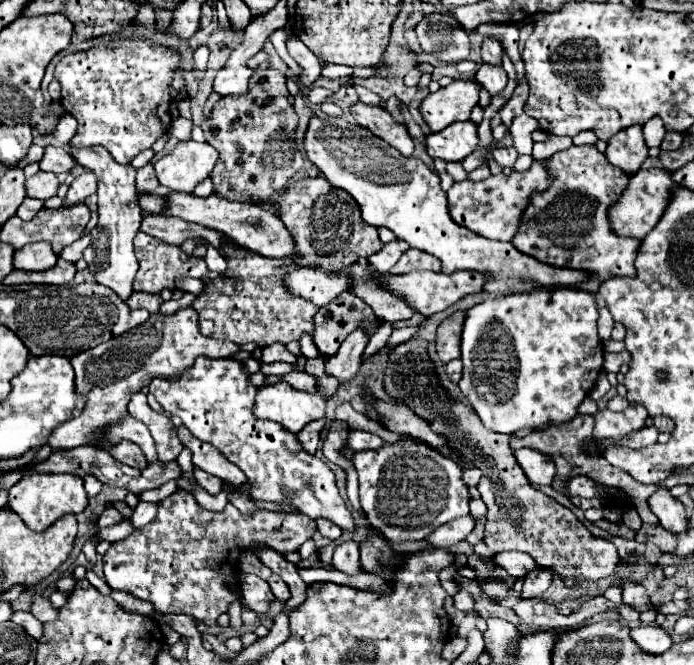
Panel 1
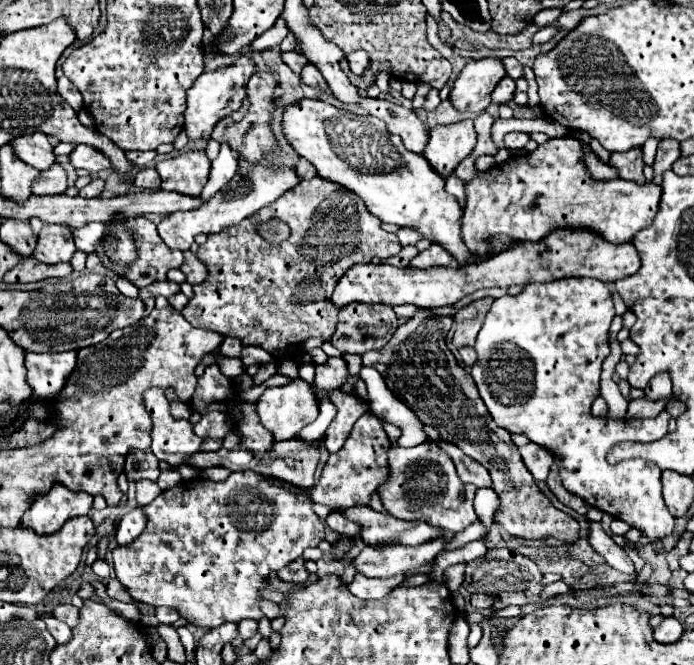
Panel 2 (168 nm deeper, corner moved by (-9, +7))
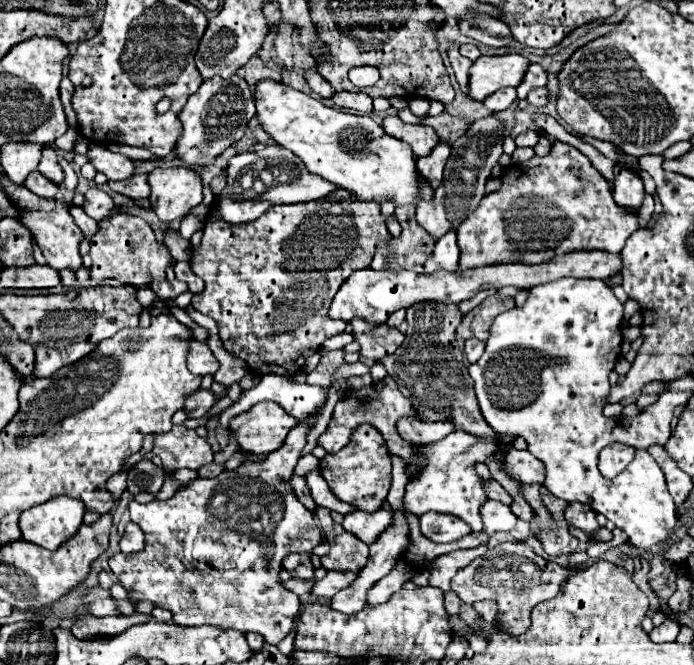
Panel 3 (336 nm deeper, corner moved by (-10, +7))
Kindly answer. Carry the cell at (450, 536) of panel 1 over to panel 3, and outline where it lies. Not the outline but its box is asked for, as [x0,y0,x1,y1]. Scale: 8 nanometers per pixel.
[313,571,357,601]

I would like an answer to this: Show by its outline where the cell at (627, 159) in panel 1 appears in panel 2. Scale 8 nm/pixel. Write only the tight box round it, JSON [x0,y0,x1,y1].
[610,149,644,183]

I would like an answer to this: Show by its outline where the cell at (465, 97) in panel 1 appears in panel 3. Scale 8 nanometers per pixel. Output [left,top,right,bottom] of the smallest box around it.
[469,53,529,101]

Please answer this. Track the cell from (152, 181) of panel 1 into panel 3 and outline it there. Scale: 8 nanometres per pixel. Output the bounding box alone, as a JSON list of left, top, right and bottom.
[109,175,149,201]

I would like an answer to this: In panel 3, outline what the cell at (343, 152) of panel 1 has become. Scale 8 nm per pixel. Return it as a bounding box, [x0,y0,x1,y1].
[255,79,433,205]

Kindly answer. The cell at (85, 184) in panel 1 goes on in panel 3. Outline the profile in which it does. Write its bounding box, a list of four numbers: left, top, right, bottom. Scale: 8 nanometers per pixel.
[83,187,113,221]

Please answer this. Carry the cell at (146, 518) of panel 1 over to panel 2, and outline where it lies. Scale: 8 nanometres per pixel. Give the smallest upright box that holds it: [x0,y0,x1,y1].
[115,507,146,545]

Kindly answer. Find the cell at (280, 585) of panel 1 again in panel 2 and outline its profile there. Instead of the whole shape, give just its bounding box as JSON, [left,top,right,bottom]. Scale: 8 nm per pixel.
[278,557,310,585]

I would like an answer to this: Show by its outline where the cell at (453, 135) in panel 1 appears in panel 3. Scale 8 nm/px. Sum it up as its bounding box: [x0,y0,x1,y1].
[415,141,451,189]

